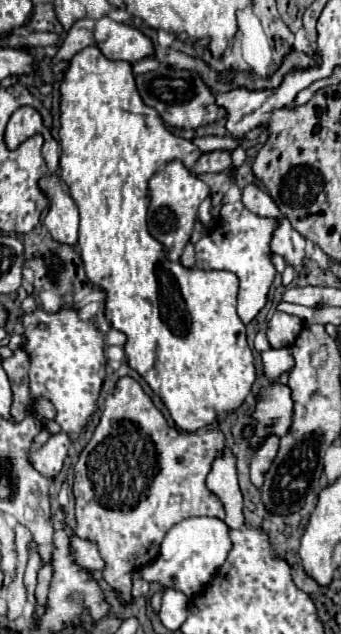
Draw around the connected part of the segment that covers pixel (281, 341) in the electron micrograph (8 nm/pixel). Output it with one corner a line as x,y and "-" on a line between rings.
275,311
273,317
267,321
267,341
271,349
281,349
293,345
297,339
297,333
301,333
303,321
297,315
287,315
281,311

